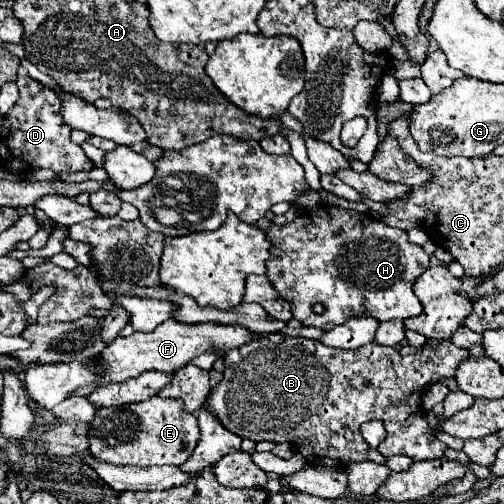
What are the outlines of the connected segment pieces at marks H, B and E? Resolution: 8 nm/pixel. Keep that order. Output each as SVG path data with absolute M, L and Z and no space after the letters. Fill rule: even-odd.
M319 206L317 210L309 210L295 218L291 224L271 224L267 238L271 242L273 258L267 262L265 276L271 280L279 296L291 304L293 318L297 318L303 326L331 330L349 318L371 316L379 322L387 322L395 318L413 318L423 310L419 298L413 294L413 282L431 266L429 256L421 246L407 240L407 232L391 228L369 214L337 206Z
M267 334L265 338L251 340L235 350L229 350L223 358L223 380L207 396L205 408L223 422L223 426L241 438L253 442L289 442L295 444L299 454L311 466L331 466L345 470L353 462L367 460L369 444L361 436L361 424L369 420L381 420L387 438L379 444L379 452L385 458L405 454L413 460L445 458L447 444L439 442L425 420L421 396L429 384L439 378L453 376L461 360L469 356L469 350L453 346L449 340L439 342L435 348L423 344L413 354L399 354L397 348L379 346L375 342L361 346L359 350L339 350L321 344L319 340L293 338L283 334Z
M149 398L147 402L131 406L111 406L95 412L89 424L89 452L91 456L139 468L149 466L179 466L187 462L199 440L197 418L183 410L183 402L173 398Z

